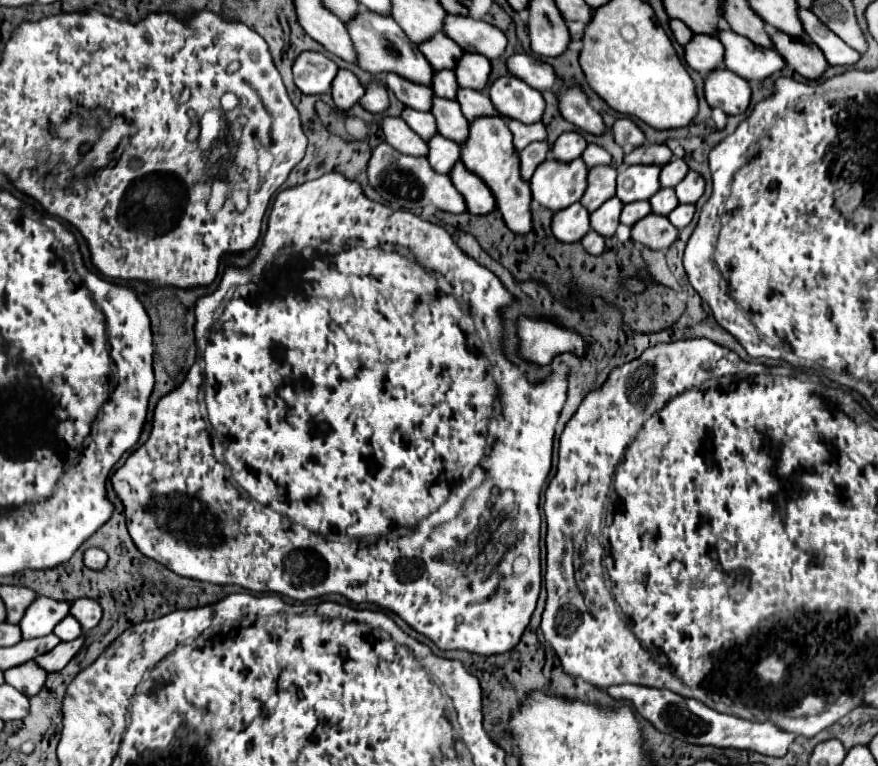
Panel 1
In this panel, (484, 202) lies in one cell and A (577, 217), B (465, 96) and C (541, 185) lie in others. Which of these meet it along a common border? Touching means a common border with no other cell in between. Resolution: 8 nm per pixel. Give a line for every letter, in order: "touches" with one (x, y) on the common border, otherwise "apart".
A: apart
B: apart
C: apart

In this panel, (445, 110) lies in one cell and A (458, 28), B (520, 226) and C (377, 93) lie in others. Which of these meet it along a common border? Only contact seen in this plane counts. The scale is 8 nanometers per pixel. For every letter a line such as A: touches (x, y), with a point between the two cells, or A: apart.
A: apart
B: touches (469, 133)
C: apart

